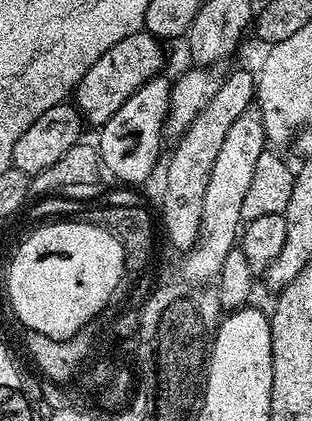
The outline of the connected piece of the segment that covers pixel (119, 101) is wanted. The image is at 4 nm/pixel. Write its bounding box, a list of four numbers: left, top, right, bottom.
[75,31,165,127]

